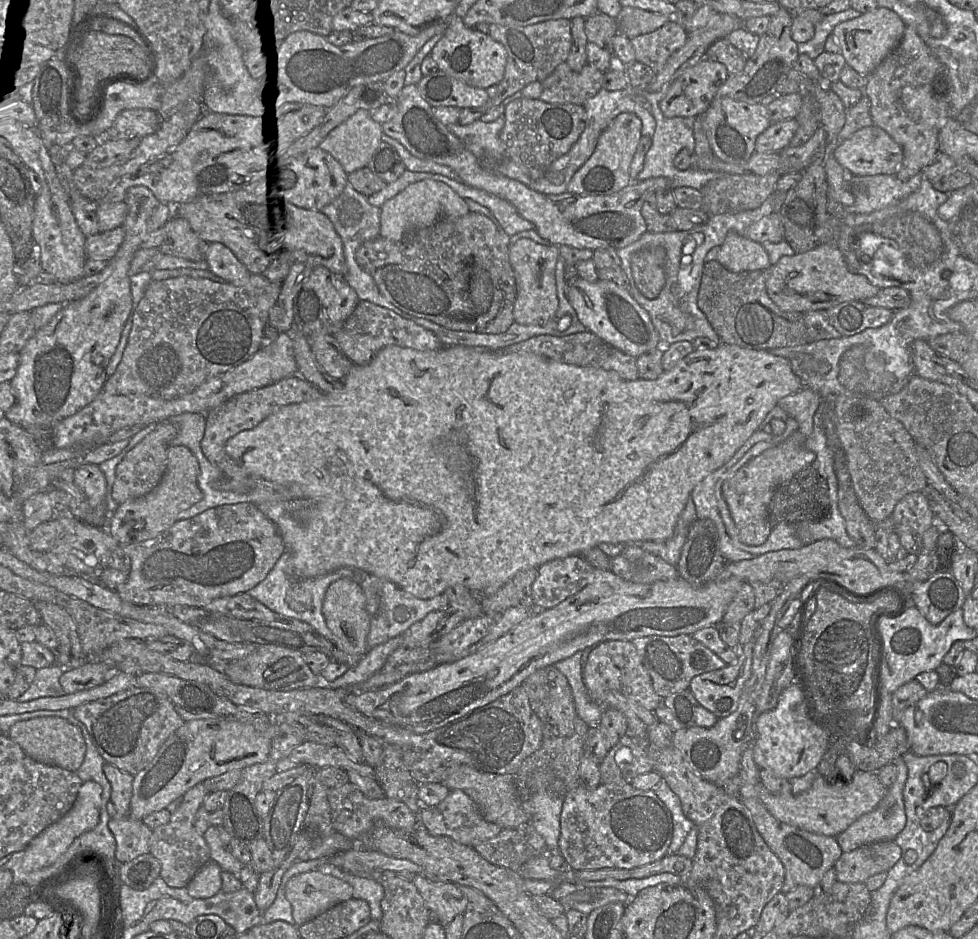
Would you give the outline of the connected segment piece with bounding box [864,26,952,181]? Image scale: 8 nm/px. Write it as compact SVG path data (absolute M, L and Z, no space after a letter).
M906 26L899 45L868 76L864 94L870 100L870 114L873 124L886 131L902 147L903 161L896 173L898 179L907 181L921 173L939 152L940 128L948 117L952 117L952 83L947 67L932 54L917 32Z

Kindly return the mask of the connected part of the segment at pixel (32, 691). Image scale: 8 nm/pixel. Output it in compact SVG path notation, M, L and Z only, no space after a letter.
M57 664L38 669L30 687L16 700L27 702L41 697L63 696L65 693L59 682L59 678L63 673L64 669Z

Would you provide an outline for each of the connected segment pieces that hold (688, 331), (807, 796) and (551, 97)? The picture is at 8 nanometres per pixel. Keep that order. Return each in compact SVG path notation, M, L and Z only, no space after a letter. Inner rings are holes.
M774 193L767 198L760 207L735 214L710 215L706 224L693 230L652 233L645 232L638 240L630 245L617 249L624 271L630 286L633 299L650 315L652 324L660 338L660 345L671 345L679 341L692 342L696 338L705 337L712 341L721 341L705 314L698 308L697 296L701 283L705 257L710 249L721 246L729 231L745 236L746 230L763 216L776 211ZM650 246L663 246L667 252L665 263L666 283L659 296L647 299L636 287L632 270L631 258L636 251Z
M856 770L849 782L843 780L827 780L816 773L812 786L797 795L775 795L768 791L761 782L756 785L745 783L739 774L728 779L722 785L723 790L734 797L757 797L766 809L779 821L801 829L836 837L845 831L855 820L863 814L872 811L886 794L885 787L876 771Z
M563 62L541 82L543 91L540 99L548 103L583 105L603 87L604 76L604 72L588 63L576 72Z

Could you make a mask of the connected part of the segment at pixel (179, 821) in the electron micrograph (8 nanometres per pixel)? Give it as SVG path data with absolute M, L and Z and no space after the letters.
M202 782L196 784L184 793L181 804L171 813L169 822L152 830L149 852L160 861L160 877L169 887L187 887L200 868L211 860L210 849L204 837L197 833L193 826L195 813L202 806L207 794Z

